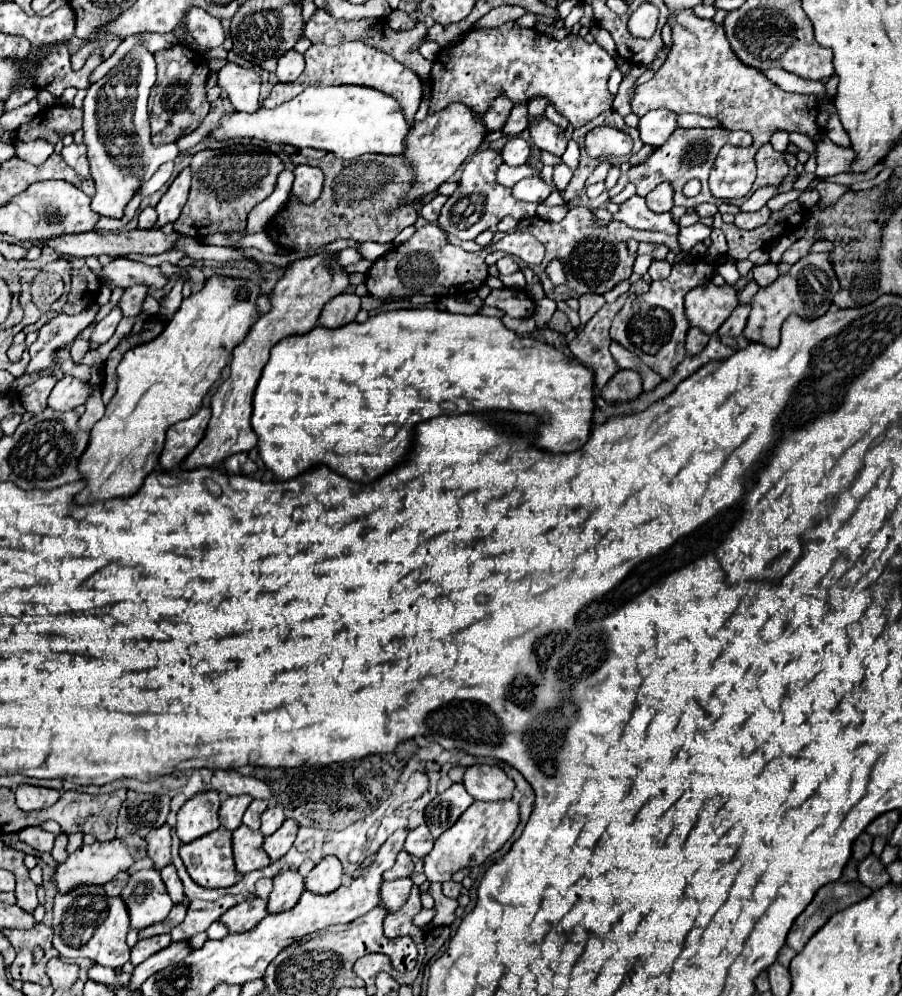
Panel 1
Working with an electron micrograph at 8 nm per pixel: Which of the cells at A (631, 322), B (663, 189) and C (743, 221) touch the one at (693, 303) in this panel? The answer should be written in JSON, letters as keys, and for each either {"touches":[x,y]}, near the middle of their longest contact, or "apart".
{"A":{"touches":[684,301]},"B":"apart","C":"apart"}

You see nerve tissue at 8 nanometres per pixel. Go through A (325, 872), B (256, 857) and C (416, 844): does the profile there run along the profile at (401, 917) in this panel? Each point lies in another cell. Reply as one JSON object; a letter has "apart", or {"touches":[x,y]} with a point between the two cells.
{"A":"apart","B":"apart","C":"apart"}

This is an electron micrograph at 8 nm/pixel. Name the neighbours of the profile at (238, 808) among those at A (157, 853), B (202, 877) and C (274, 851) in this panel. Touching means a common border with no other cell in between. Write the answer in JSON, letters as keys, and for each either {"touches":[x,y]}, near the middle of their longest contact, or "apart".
{"A":"apart","B":{"touches":[226,827]},"C":"apart"}

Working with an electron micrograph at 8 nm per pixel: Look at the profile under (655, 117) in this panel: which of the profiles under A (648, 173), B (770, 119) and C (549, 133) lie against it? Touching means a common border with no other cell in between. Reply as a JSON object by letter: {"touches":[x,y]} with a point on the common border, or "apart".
{"A":{"touches":[668,137]},"B":{"touches":[661,108]},"C":"apart"}

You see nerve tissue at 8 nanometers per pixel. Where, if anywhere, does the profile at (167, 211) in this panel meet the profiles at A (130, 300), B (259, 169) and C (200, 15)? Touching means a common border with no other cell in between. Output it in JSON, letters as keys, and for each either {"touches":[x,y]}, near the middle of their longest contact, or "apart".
{"A":"apart","B":{"touches":[190,182]},"C":"apart"}

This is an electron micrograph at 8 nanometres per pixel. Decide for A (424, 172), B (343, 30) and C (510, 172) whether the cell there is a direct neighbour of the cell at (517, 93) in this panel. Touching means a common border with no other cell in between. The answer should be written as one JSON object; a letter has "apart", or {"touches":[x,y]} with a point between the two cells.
{"A":{"touches":[461,103]},"B":{"touches":[432,69]},"C":"apart"}

